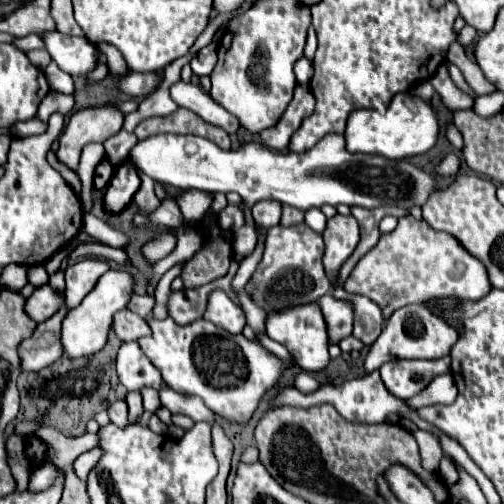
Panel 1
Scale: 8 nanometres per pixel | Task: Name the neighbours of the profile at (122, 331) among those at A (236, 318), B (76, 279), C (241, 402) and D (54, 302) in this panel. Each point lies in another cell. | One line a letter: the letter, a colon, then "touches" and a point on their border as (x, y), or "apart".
A: apart
B: apart
C: touches (148, 327)
D: apart

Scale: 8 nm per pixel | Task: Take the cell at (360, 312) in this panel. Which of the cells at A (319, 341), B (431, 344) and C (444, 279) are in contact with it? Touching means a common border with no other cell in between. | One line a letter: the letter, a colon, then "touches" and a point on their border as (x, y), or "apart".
A: apart
B: touches (380, 332)
C: touches (366, 297)

